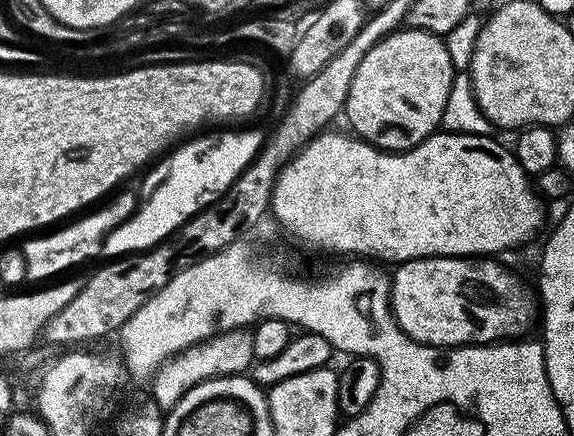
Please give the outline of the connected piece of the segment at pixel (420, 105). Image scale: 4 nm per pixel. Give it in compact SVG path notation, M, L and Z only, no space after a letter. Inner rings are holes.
M398 28L363 55L363 63L351 79L344 120L349 120L348 128L356 136L377 149L390 153L414 149L438 132L454 72L446 42L438 34Z

